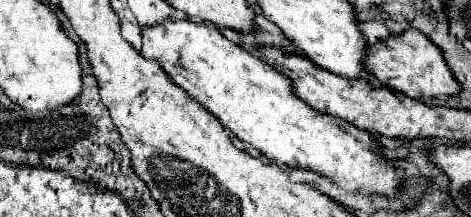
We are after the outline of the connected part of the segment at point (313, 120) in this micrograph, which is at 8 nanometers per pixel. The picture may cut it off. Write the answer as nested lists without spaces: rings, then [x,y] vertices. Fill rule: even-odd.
[[[164,19],[154,25],[140,27],[142,35],[142,49],[140,55],[146,59],[158,59],[166,75],[182,87],[190,99],[196,99],[210,111],[220,123],[230,129],[238,139],[252,145],[260,153],[276,159],[286,167],[304,167],[310,171],[318,171],[336,181],[338,187],[346,191],[364,191],[364,193],[382,193],[394,197],[400,189],[402,177],[396,175],[394,167],[382,157],[378,141],[368,135],[368,131],[360,131],[350,123],[336,123],[330,115],[318,113],[316,109],[308,107],[302,99],[294,97],[292,83],[286,75],[274,71],[270,65],[252,57],[248,51],[240,49],[236,43],[228,41],[220,35],[216,27],[194,23],[190,19]]]

